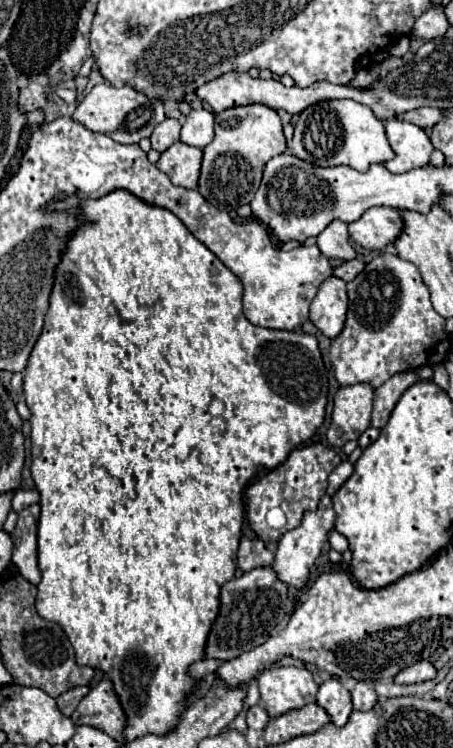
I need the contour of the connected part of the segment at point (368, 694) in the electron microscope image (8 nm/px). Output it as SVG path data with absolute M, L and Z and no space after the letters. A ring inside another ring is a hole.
M356 682L350 686L350 692L352 692L352 702L354 702L354 710L372 710L374 704L378 702L378 696L376 696L376 690L372 684L368 682Z

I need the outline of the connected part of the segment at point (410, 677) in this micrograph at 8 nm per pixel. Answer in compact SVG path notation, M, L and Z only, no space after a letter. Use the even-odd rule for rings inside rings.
M418 662L418 664L414 664L414 666L410 666L410 668L404 668L396 678L394 678L394 682L398 682L398 684L422 684L422 682L426 682L426 680L434 680L436 678L436 668L434 668L434 664L432 662Z

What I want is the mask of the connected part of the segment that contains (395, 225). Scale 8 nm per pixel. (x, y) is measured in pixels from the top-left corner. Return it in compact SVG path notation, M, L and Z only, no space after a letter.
M370 208L360 220L348 224L350 238L368 250L384 250L404 230L402 214L394 208Z

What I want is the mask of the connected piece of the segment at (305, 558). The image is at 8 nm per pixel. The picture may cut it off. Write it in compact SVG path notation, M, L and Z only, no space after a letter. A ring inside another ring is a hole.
M324 496L318 504L318 512L306 512L306 516L302 518L300 526L286 532L280 542L278 542L278 550L276 550L276 558L274 558L274 572L278 576L280 582L284 582L288 588L296 588L300 590L306 582L308 582L308 576L310 576L310 568L314 566L320 550L322 550L322 544L326 540L326 534L328 530L334 526L334 508L332 508L332 500L330 496Z

